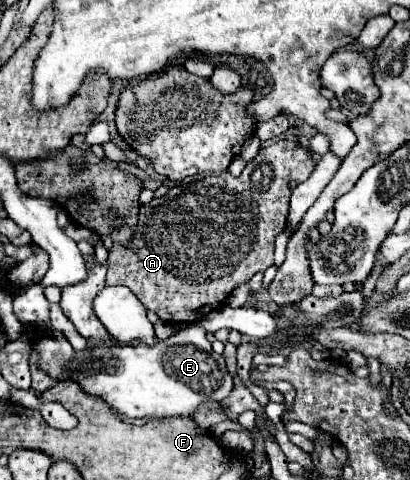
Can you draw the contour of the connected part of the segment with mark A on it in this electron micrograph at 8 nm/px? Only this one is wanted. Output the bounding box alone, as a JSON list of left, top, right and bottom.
[106,139,314,323]

